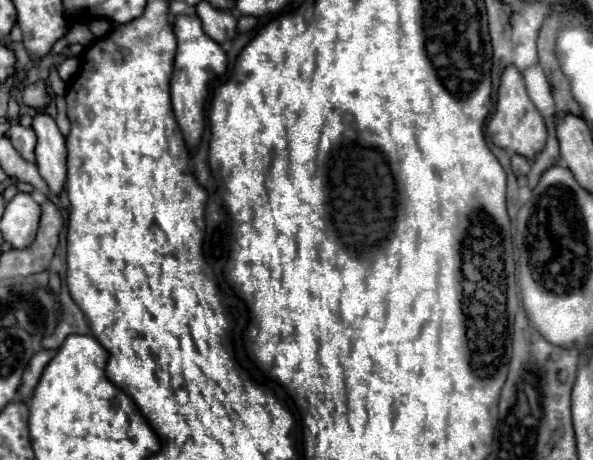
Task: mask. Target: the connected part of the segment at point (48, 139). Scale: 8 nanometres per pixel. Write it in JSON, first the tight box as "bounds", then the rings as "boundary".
{"bounds":[33,112,67,194],"boundary":[[[37,112],[33,116],[33,130],[37,134],[35,156],[37,156],[39,174],[49,184],[51,192],[59,194],[63,190],[63,184],[67,178],[65,138],[63,138],[59,126],[55,124],[55,120],[45,112]]]}

